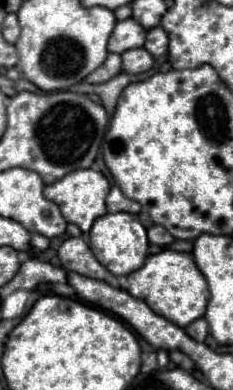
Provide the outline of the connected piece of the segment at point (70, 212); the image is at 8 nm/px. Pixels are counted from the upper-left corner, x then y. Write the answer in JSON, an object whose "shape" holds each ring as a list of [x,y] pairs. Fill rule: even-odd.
{"shape":[[[88,168],[88,170],[74,170],[70,174],[66,174],[64,178],[60,178],[54,184],[48,184],[44,188],[44,196],[52,202],[58,204],[62,216],[66,218],[66,222],[72,222],[76,226],[80,226],[82,232],[88,232],[94,224],[96,218],[106,214],[106,196],[110,192],[110,182],[106,180],[104,174]]]}

